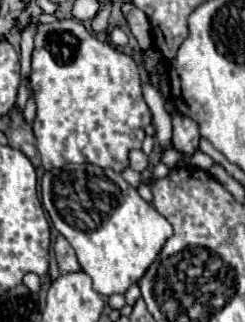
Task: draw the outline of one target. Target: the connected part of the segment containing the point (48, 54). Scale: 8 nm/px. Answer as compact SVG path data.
M74 17L52 23L38 23L34 35L30 87L36 101L36 119L32 127L46 171L66 163L94 163L120 173L128 167L128 151L142 147L144 127L152 123L150 109L142 97L140 73L134 59L110 43L96 39Z

